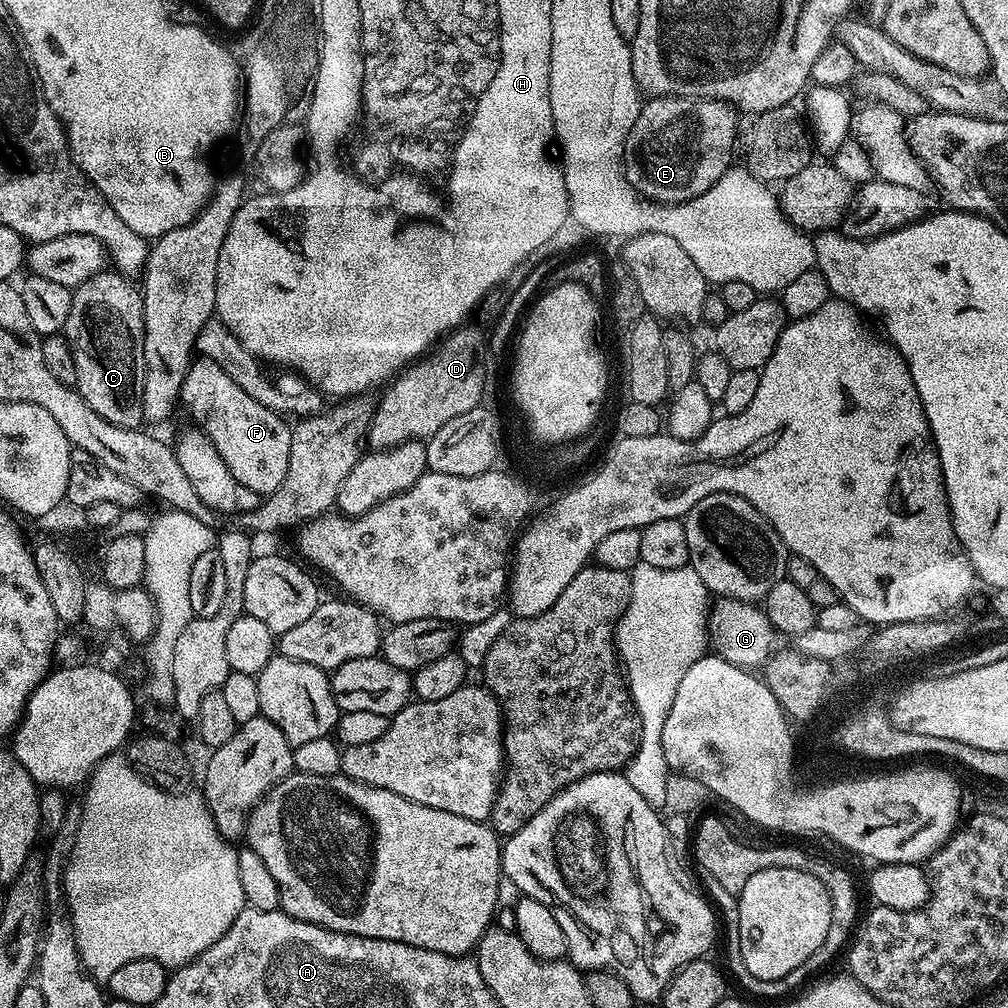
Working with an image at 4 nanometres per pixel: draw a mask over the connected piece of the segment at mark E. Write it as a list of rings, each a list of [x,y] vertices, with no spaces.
[[[658,96],[641,103],[634,126],[624,137],[624,177],[645,201],[661,206],[681,204],[698,198],[722,174],[733,167],[732,147],[736,144],[736,116],[731,104],[722,100],[702,100],[690,96]]]

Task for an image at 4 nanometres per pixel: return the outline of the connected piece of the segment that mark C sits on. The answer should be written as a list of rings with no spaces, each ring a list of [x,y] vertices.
[[[102,270],[74,289],[70,302],[70,314],[64,323],[63,336],[74,354],[76,367],[75,389],[88,403],[90,410],[106,422],[123,428],[140,428],[145,423],[142,410],[142,386],[144,385],[144,297],[141,289],[131,284],[127,275],[119,271]]]

